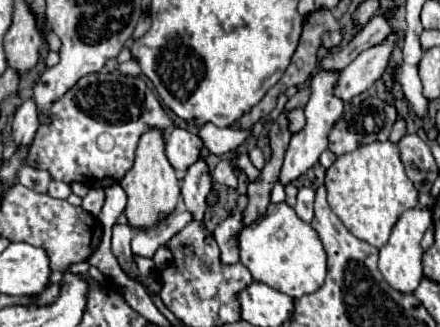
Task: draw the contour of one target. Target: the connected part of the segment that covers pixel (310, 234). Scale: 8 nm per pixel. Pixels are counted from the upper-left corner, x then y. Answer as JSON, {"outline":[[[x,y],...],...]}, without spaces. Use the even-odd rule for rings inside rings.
{"outline":[[[270,203],[262,219],[246,225],[240,233],[240,263],[248,267],[252,277],[278,289],[294,299],[320,289],[326,277],[326,257],[316,231],[296,217],[286,203]]]}

